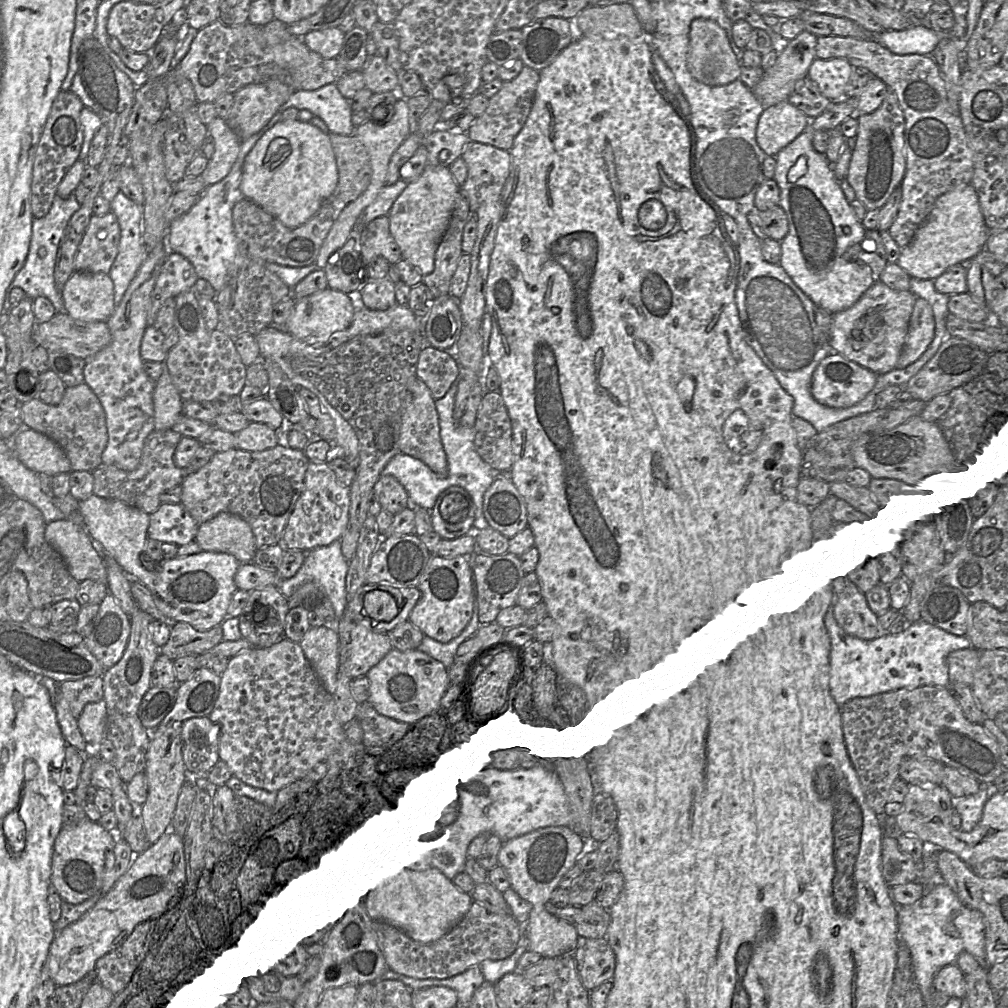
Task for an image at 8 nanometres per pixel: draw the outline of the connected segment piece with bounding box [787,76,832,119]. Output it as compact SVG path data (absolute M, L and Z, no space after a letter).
M807 76L795 83L787 101L813 119L821 114L832 102L826 98Z

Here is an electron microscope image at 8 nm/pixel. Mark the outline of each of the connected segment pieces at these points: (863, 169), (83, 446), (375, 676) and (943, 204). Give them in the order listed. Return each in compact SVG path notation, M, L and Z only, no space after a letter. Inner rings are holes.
M888 88L878 109L868 114L856 113L855 116L858 130L847 180L856 193L856 199L863 203L867 211L881 209L901 184L906 171L904 113L896 93Z
M86 384L66 387L58 405L45 404L38 398L19 405L24 428L40 432L55 441L66 453L72 471L93 472L102 464L102 454L108 443L104 408Z
M419 649L392 650L367 673L369 702L378 713L396 721L416 724L422 718L440 712L440 702L450 687L444 664Z
M962 184L937 198L910 244L902 248L897 264L913 278L935 280L950 267L986 249L989 236L977 192L971 184Z

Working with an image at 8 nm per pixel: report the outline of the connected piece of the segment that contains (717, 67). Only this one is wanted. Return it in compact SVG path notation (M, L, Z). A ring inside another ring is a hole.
M705 18L692 20L689 30L687 68L694 79L709 85L728 84L740 76L740 63L731 49L726 31L715 21Z

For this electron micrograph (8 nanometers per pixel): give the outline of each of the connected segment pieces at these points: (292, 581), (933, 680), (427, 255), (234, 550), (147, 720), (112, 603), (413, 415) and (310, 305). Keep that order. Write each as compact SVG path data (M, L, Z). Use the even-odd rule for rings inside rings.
M341 540L303 552L306 552L303 565L292 578L280 580L278 590L288 599L303 584L313 582L323 590L324 598L330 600L336 618L342 618L347 605L349 561L342 554Z
M832 606L825 614L825 626L830 636L830 694L838 706L857 697L870 697L901 688L914 689L920 686L949 687L947 657L955 650L971 646L967 636L957 636L927 621L912 622L900 633L885 632L874 639L863 639L849 634L838 624Z
M427 164L421 176L399 195L388 214L390 232L400 247L402 257L417 267L423 276L434 269L435 253L450 224L459 189L449 167Z
M220 512L212 519L201 523L195 540L202 551L228 553L240 563L252 563L258 550L250 525L240 516L230 512Z
M151 686L145 693L138 711L142 725L155 730L173 709L177 699L177 686Z
M109 592L100 603L93 631L84 638L84 642L104 669L108 670L123 656L130 631L130 616Z
M418 377L403 391L399 451L425 463L440 478L448 475L447 456L440 437L439 416L431 391Z
M326 288L310 296L295 300L293 312L285 324L286 330L300 341L322 344L334 333L345 330L352 322L356 307L346 293Z

